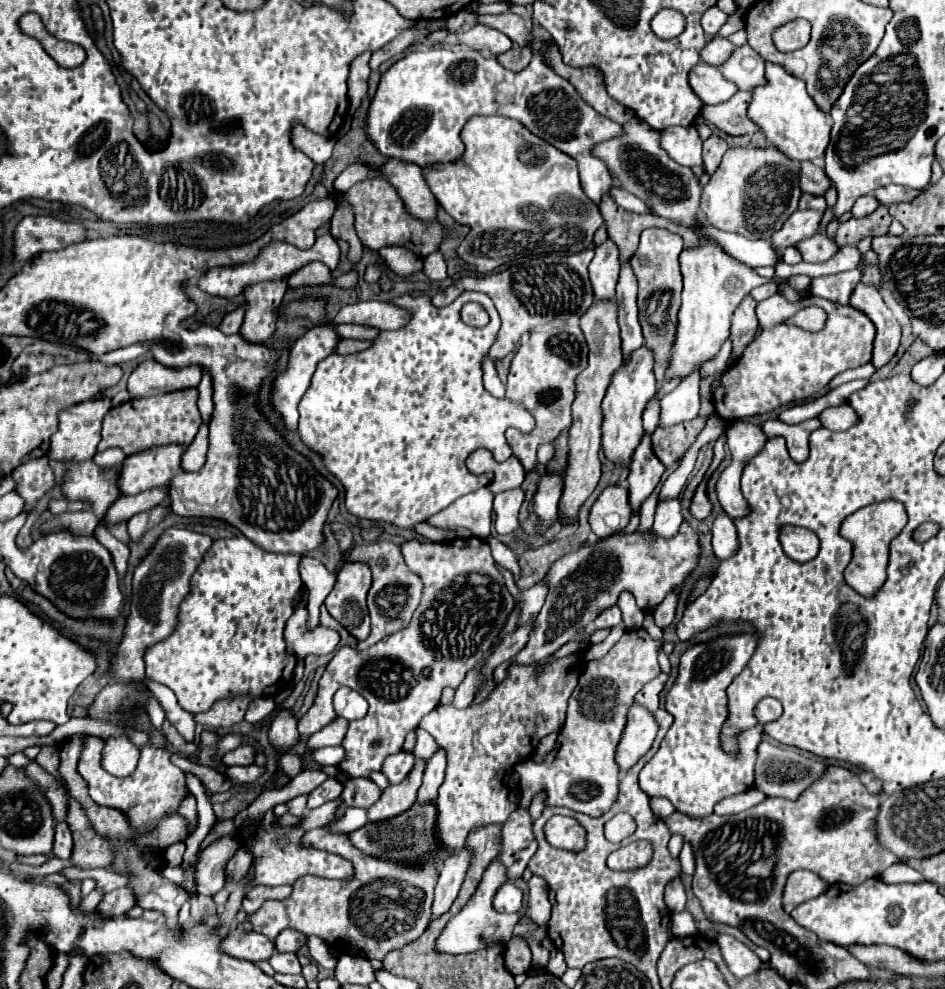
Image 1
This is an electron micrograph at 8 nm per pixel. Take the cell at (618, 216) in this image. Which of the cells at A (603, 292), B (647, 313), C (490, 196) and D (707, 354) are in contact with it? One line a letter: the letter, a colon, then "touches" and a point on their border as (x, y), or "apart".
A: touches (617, 249)
B: touches (659, 227)
C: touches (601, 215)
D: touches (693, 248)

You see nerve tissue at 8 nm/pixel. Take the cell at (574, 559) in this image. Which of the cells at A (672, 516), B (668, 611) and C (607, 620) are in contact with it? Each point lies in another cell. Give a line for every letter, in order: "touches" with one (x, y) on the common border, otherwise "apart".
A: touches (668, 538)
B: touches (664, 597)
C: touches (600, 612)

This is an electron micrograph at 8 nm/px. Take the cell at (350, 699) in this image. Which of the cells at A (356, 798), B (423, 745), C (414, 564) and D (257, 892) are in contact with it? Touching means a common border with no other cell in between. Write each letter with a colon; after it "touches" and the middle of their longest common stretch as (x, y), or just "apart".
A: apart
B: apart
C: touches (354, 690)
D: apart

